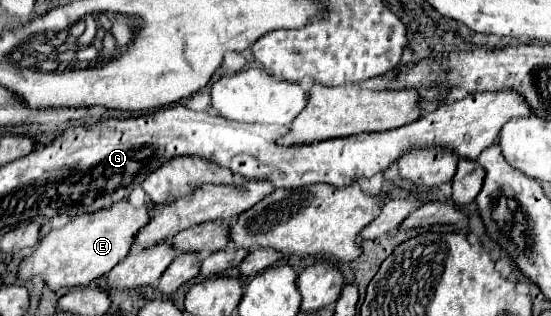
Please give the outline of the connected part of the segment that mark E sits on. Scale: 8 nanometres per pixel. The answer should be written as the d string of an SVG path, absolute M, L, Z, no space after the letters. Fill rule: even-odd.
M125 200L113 204L109 210L75 216L69 224L65 224L59 230L51 230L47 236L39 240L37 250L27 254L19 264L17 280L29 282L35 276L41 276L47 288L53 292L63 288L87 286L93 280L111 272L129 254L133 246L133 236L147 222L149 222L147 206L133 208Z

